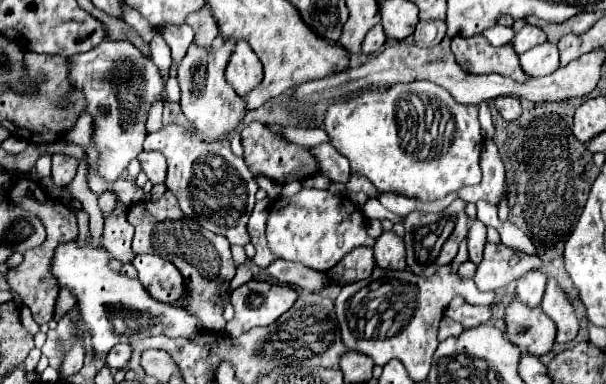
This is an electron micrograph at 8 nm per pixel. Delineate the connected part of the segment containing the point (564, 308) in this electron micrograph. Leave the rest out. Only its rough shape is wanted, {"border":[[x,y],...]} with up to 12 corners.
{"border":[[548,277],[542,311],[556,323],[556,343],[570,343],[580,319],[574,307]]}

